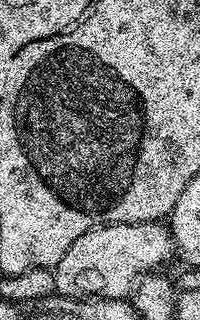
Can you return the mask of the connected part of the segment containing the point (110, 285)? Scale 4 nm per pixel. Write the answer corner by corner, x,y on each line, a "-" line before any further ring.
149,220
148,222
129,223
129,224
102,224
99,228
88,230
88,234
80,234
80,238
76,238
76,242
72,242
72,246
68,246
68,250
64,254
64,258
60,258
60,262
52,269
55,278
55,293
59,296
73,296
75,298
101,298
104,300
125,300
131,294
130,291
135,291
136,285
141,277
153,273
161,264
166,264
170,259
175,259
176,249
174,247
174,239
170,233
169,227
165,223
157,220

